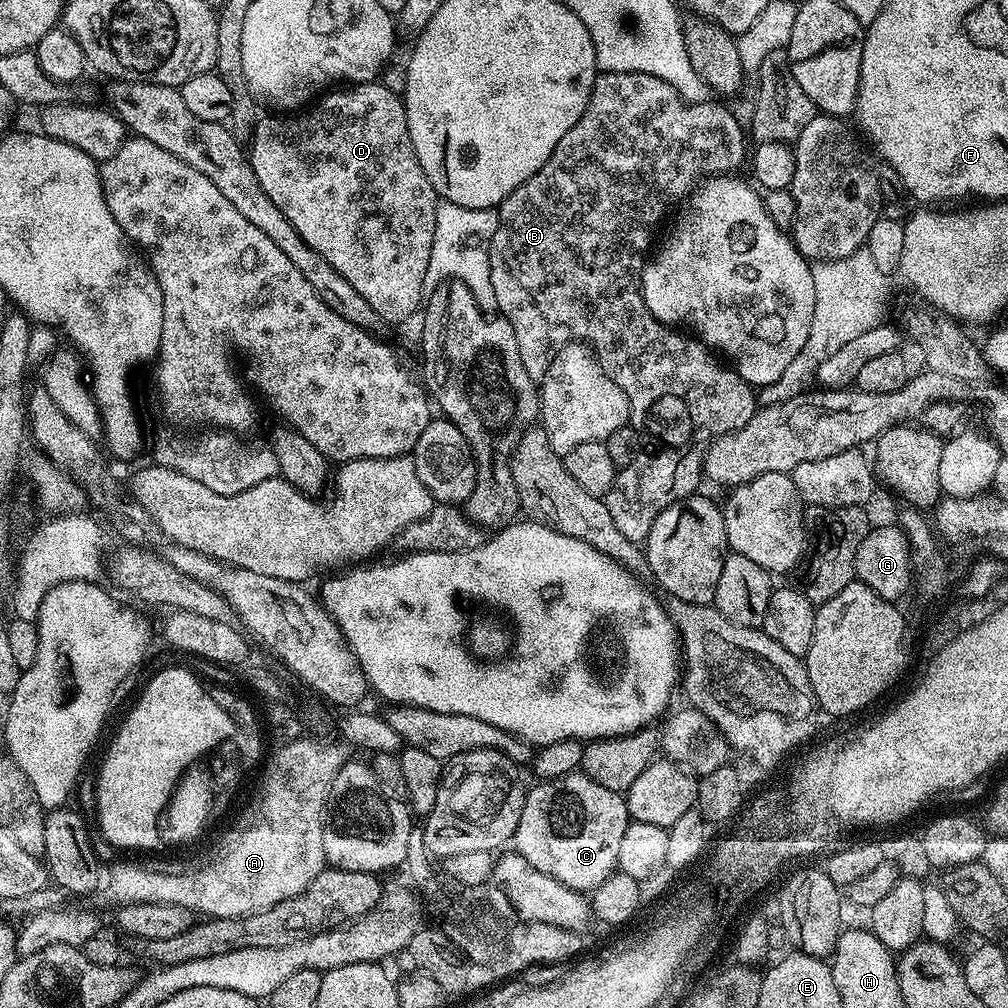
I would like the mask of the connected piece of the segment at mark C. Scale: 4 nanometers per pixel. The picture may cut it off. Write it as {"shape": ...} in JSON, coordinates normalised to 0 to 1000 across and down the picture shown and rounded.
{"shape":[[[564,768],[531,780],[533,782],[525,781],[520,791],[518,812],[514,812],[510,830],[511,844],[522,851],[530,863],[546,867],[546,871],[571,885],[586,886],[587,882],[601,875],[601,871],[612,864],[613,842],[617,836],[617,827],[621,827],[621,819],[625,815],[622,793],[609,784],[601,784],[601,780],[593,780],[593,776],[578,768]]]}

